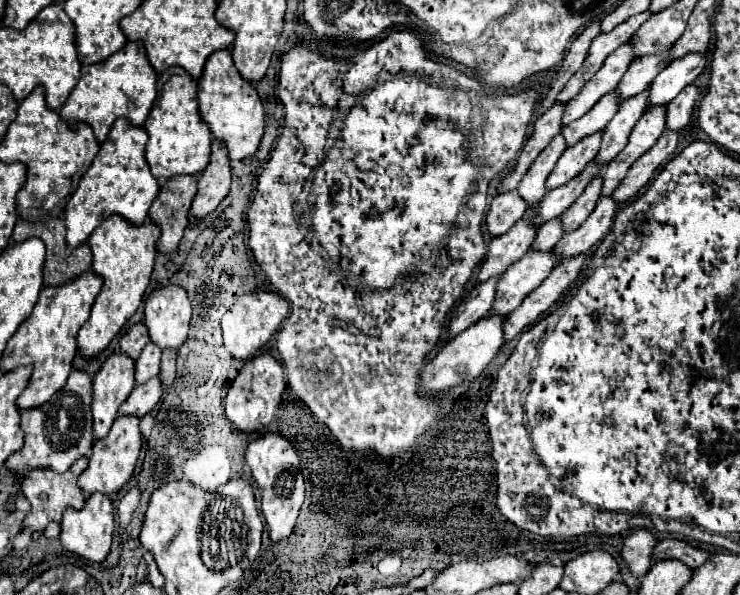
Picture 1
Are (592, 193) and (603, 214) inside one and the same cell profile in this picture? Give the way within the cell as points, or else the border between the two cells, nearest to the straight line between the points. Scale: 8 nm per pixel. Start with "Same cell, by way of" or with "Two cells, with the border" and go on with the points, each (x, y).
Two cells, with the border (565, 233), (577, 230), (586, 222), (594, 211), (596, 204), (600, 201), (601, 195)

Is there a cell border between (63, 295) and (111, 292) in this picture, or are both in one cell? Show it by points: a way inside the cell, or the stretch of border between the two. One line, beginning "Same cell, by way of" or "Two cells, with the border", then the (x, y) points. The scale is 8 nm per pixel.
Two cells, with the border (78, 334), (80, 328), (88, 320), (92, 306), (96, 301), (96, 296), (98, 296), (104, 285), (103, 277), (96, 274), (94, 269), (91, 269)

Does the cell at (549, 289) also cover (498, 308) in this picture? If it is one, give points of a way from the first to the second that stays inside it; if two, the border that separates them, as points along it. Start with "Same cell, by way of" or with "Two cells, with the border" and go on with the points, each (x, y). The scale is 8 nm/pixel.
Two cells, with the border (507, 315), (516, 310), (550, 276), (552, 270), (560, 262)

